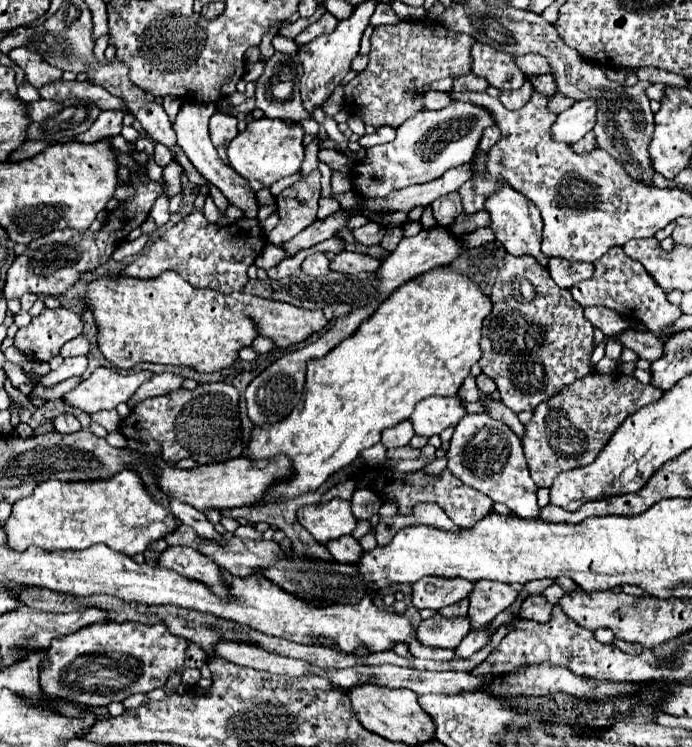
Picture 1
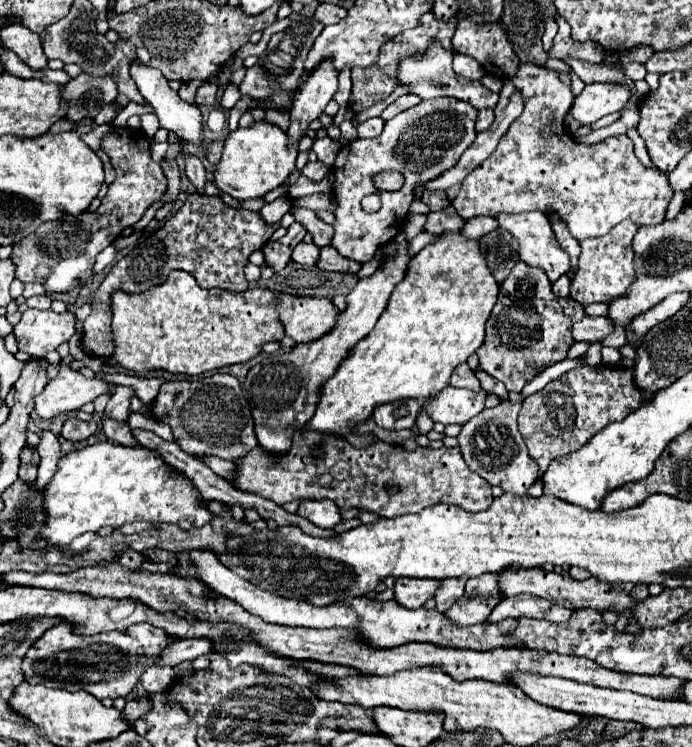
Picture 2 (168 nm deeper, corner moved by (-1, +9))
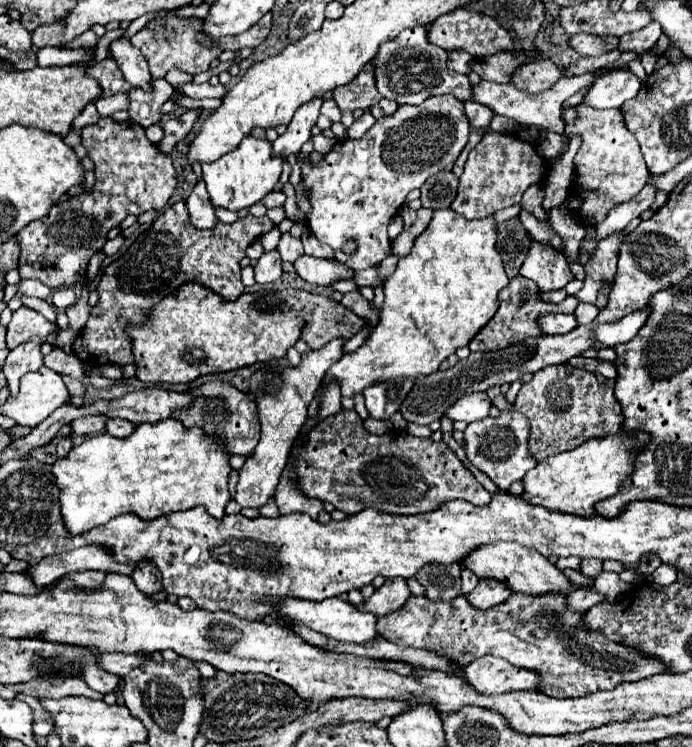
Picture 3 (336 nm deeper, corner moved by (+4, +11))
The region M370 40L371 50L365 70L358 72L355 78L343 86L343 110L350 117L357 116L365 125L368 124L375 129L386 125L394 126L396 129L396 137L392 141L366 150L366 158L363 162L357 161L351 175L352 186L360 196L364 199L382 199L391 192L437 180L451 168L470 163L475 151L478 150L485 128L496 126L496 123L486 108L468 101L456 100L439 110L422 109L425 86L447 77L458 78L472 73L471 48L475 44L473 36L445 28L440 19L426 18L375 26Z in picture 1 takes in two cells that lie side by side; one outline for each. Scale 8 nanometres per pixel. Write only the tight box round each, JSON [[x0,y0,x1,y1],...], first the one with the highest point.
[[343,19,475,129],[352,100,496,199]]

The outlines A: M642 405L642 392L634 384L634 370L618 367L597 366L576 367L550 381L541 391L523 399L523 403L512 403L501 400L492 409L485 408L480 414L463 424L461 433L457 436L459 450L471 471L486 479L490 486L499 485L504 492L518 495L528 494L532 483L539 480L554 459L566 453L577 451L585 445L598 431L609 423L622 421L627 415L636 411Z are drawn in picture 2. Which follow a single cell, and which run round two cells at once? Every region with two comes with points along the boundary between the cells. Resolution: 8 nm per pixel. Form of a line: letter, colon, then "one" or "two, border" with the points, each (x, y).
A: two, border (521, 403), (516, 417), (519, 433), (529, 456), (538, 467), (540, 476)

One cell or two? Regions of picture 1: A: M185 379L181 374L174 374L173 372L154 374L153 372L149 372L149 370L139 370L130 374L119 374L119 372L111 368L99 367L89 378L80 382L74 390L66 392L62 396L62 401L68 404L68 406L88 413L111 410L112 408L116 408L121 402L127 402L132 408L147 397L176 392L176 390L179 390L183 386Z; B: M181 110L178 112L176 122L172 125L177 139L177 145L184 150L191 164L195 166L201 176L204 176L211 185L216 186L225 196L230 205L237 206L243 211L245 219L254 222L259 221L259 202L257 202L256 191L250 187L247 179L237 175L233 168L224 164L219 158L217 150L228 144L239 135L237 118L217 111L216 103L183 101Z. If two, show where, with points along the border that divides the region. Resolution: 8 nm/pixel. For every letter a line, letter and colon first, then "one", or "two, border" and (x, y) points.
A: two, border (154, 374), (133, 394), (128, 402)
B: two, border (216, 111), (207, 122), (210, 142), (215, 149)

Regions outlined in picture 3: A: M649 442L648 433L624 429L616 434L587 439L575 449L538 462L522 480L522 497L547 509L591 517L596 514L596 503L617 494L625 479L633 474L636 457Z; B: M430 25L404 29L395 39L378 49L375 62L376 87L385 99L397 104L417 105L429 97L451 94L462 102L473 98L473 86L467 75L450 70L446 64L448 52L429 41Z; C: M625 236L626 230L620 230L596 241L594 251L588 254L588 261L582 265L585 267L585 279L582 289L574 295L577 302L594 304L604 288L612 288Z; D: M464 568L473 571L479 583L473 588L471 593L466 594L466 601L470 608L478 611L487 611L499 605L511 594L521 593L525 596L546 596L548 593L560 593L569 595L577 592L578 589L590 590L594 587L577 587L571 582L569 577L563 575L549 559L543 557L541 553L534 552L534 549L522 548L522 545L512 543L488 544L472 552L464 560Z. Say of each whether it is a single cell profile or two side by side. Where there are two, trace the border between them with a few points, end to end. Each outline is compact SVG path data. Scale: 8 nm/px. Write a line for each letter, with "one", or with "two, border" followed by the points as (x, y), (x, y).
A: one
B: one
C: one
D: two, border (479, 579), (492, 578), (498, 580), (512, 593)

